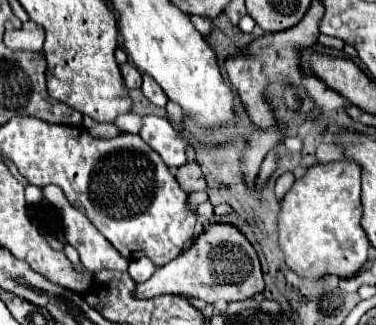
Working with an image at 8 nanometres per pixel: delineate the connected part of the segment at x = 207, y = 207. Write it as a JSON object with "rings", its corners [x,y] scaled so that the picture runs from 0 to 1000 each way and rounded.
{"rings":[[[556,612],[545,618],[545,628],[529,628],[524,665],[529,665],[529,689],[524,689],[524,702],[519,702],[519,726],[529,726],[529,720],[545,708],[545,683],[566,665],[566,634]]]}

